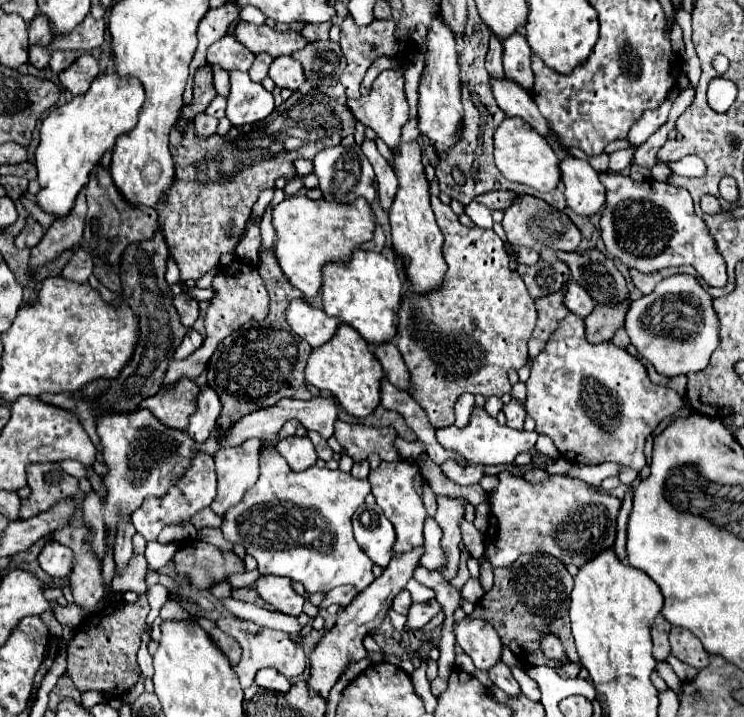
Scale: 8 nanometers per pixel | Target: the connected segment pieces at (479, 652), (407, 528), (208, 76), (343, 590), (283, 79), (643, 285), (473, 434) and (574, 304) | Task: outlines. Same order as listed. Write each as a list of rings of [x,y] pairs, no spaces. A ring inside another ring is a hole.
[[[465,617],[461,623],[455,623],[455,635],[457,645],[463,647],[463,651],[473,659],[477,669],[489,671],[501,661],[503,643],[489,623]]]
[[[381,461],[377,469],[371,471],[369,475],[369,483],[371,483],[371,491],[377,499],[377,505],[381,505],[383,515],[393,523],[395,533],[397,533],[397,541],[395,541],[395,555],[397,553],[405,553],[411,551],[413,547],[423,545],[423,521],[427,517],[427,511],[423,507],[421,497],[417,495],[415,487],[413,487],[413,477],[417,473],[417,465],[413,461]]]
[[[203,65],[197,69],[195,79],[193,79],[193,103],[189,107],[183,107],[181,119],[195,119],[199,111],[205,111],[209,103],[217,97],[215,87],[213,87],[213,73],[211,65]]]
[[[335,587],[329,593],[325,593],[325,599],[319,605],[319,609],[327,609],[333,603],[337,603],[341,607],[347,607],[353,601],[353,597],[355,597],[355,591],[351,591],[351,587]]]
[[[277,57],[271,63],[269,69],[269,77],[275,81],[277,87],[287,87],[291,91],[297,91],[301,87],[301,83],[305,81],[303,77],[303,67],[297,59],[293,57]]]
[[[672,267],[663,269],[663,271],[657,271],[655,275],[651,273],[651,275],[645,275],[645,273],[641,273],[641,271],[635,271],[635,269],[629,269],[629,275],[631,275],[631,281],[633,281],[633,285],[641,291],[641,293],[651,293],[653,291],[653,287],[657,285],[657,283],[661,282],[663,279],[672,275]]]
[[[475,409],[475,421],[471,421],[465,429],[459,429],[455,425],[437,429],[437,441],[445,449],[459,451],[459,455],[463,459],[467,459],[467,463],[479,463],[479,465],[501,465],[503,463],[503,465],[509,465],[509,463],[513,463],[513,459],[521,451],[531,451],[535,447],[537,433],[535,431],[531,431],[531,433],[529,431],[515,431],[511,427],[503,427],[493,417],[489,417],[487,411]]]
[[[573,281],[567,285],[563,305],[565,305],[571,313],[575,313],[575,315],[579,315],[579,317],[587,317],[587,315],[593,311],[593,307],[595,307],[595,303],[593,303],[593,299],[587,295],[587,291],[583,291],[583,287],[579,287],[579,285],[573,283]]]

